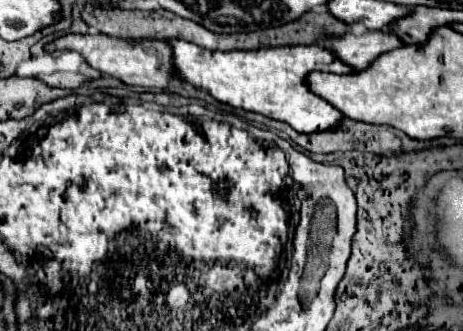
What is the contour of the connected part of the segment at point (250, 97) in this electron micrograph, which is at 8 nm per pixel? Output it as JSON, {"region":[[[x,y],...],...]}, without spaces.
{"region":[[[170,41],[174,49],[176,75],[194,87],[204,87],[212,97],[232,107],[262,113],[270,119],[288,123],[298,133],[330,131],[340,125],[344,115],[334,109],[328,101],[308,89],[310,71],[326,73],[356,73],[354,67],[342,65],[334,53],[320,45],[294,45],[294,47],[272,47],[256,51],[210,51],[190,41]]]}

